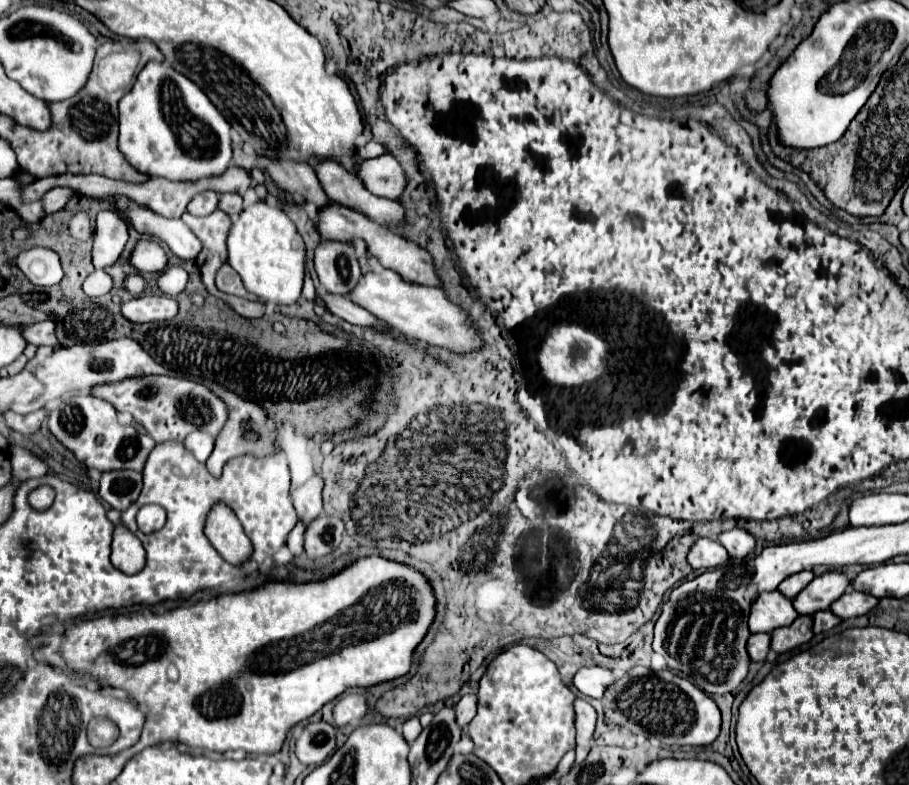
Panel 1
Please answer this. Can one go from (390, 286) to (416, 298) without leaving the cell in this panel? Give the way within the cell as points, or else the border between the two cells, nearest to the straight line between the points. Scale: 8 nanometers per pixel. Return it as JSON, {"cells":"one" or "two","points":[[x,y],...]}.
{"cells":"one","points":[[403,293]]}

